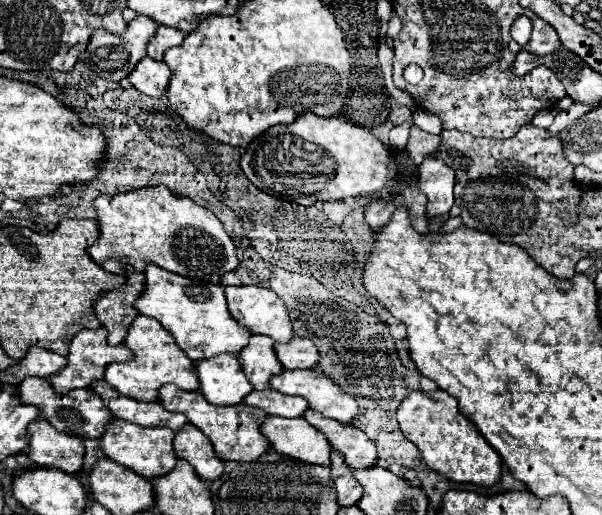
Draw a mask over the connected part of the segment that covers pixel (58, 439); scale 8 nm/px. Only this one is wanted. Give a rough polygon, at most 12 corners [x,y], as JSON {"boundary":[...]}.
{"boundary":[[48,421],[28,425],[26,455],[64,473],[82,469],[84,445]]}

